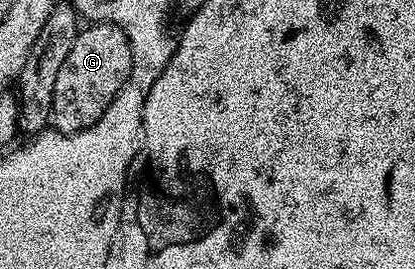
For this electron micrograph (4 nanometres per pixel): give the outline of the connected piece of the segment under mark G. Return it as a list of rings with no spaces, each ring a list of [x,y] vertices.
[[[96,21],[80,28],[57,75],[57,87],[53,87],[50,124],[59,133],[76,133],[97,123],[109,103],[113,103],[117,91],[121,91],[125,79],[129,79],[130,70],[131,48],[121,27],[108,21]]]

